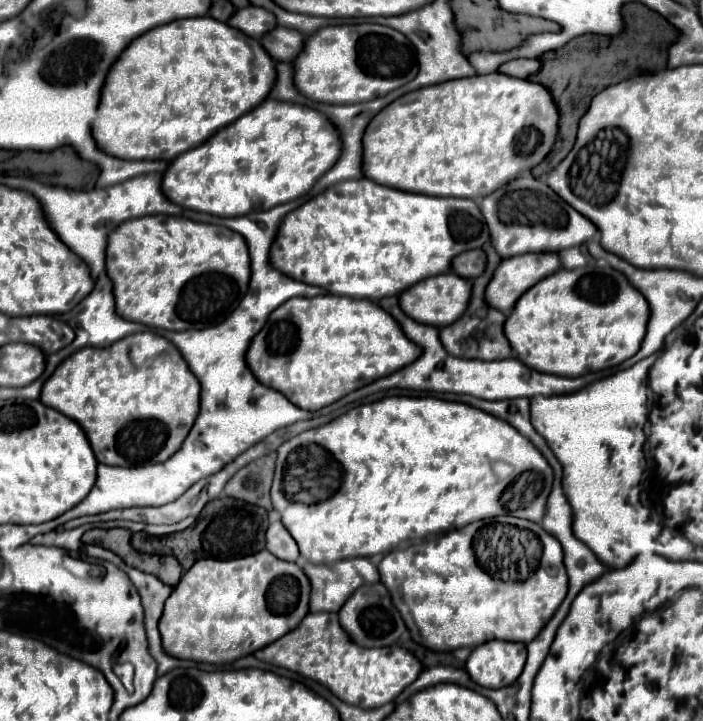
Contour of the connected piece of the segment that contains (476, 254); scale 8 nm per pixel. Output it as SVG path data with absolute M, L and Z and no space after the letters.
M469 250L465 254L459 254L451 266L455 274L461 274L461 278L467 280L479 278L485 272L485 268L487 268L487 256L483 250Z

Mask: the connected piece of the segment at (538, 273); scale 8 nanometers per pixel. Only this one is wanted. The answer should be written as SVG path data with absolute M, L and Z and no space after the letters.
M529 252L503 258L487 286L489 306L497 306L507 316L523 292L559 268L561 258L557 252Z

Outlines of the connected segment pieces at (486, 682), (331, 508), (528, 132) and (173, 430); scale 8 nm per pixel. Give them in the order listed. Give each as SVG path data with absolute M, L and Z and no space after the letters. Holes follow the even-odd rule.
M489 640L471 650L465 662L465 670L479 686L501 688L513 684L519 678L525 666L525 658L525 644Z
M391 396L391 398L383 398L379 402L357 406L325 426L319 426L319 428L301 432L299 436L293 436L291 440L287 440L285 444L279 446L277 454L279 456L277 456L277 470L275 470L273 488L271 488L271 502L273 502L273 508L279 510L281 522L285 524L289 534L295 538L301 556L313 564L333 564L341 558L373 556L379 552L387 554L393 546L397 546L399 542L404 540L420 540L421 536L431 534L431 532L439 532L439 530L457 530L461 526L467 526L469 522L499 516L499 514L515 514L517 518L529 518L533 522L541 522L541 518L545 514L545 502L547 502L547 496L549 496L551 484L553 484L553 468L549 466L545 456L523 434L519 434L513 426L509 426L509 422L505 422L493 414L487 414L483 410L477 410L473 406L467 406L467 404L447 402L447 400L437 400L437 398ZM523 472L535 472L543 486L531 504L527 504L525 508L517 508L517 512L511 512L501 504L501 496L503 496L505 488L515 478L519 478Z
M501 72L447 80L403 94L369 122L363 136L363 172L373 182L383 182L383 186L399 190L479 200L537 166L561 144L557 130L559 110L555 98L537 82L511 78Z
M139 332L113 346L81 348L65 358L45 382L39 400L61 410L61 414L73 418L85 430L101 464L143 466L165 462L181 448L199 414L199 382L169 340L151 332Z

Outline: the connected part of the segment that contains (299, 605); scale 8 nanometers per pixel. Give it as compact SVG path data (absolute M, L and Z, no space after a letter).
M269 550L233 560L201 558L191 566L191 570L183 574L181 582L173 588L171 596L165 602L165 610L159 620L163 648L167 654L183 660L211 664L235 662L237 658L253 654L255 650L275 642L289 630L297 628L297 624L309 612L309 594L311 582L303 568L297 562L287 562L273 556Z

